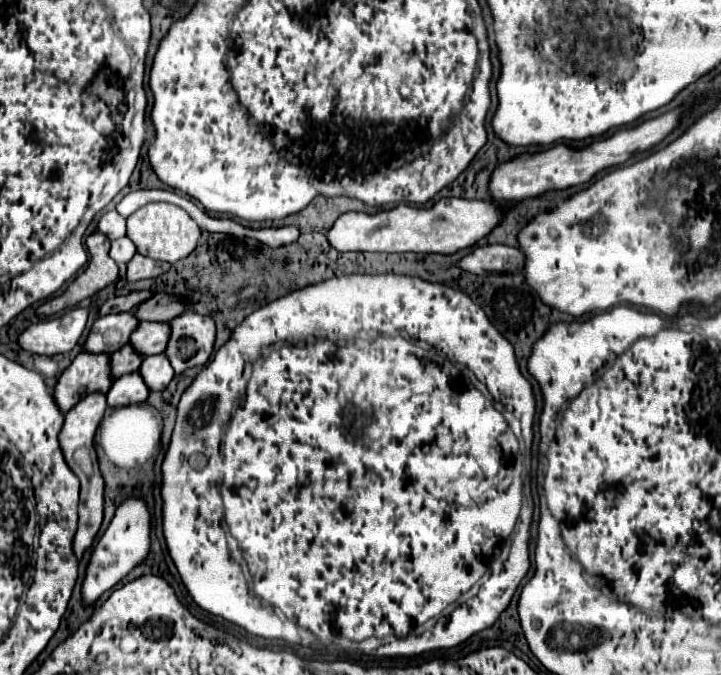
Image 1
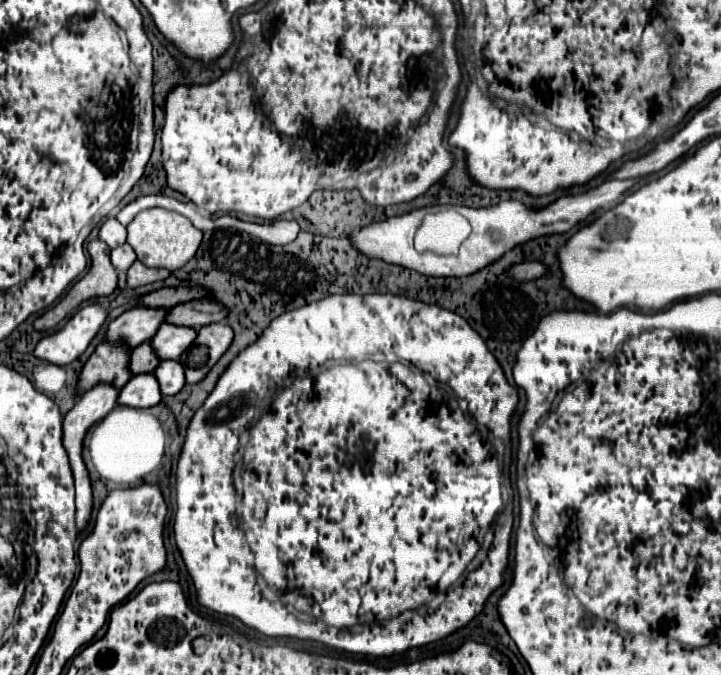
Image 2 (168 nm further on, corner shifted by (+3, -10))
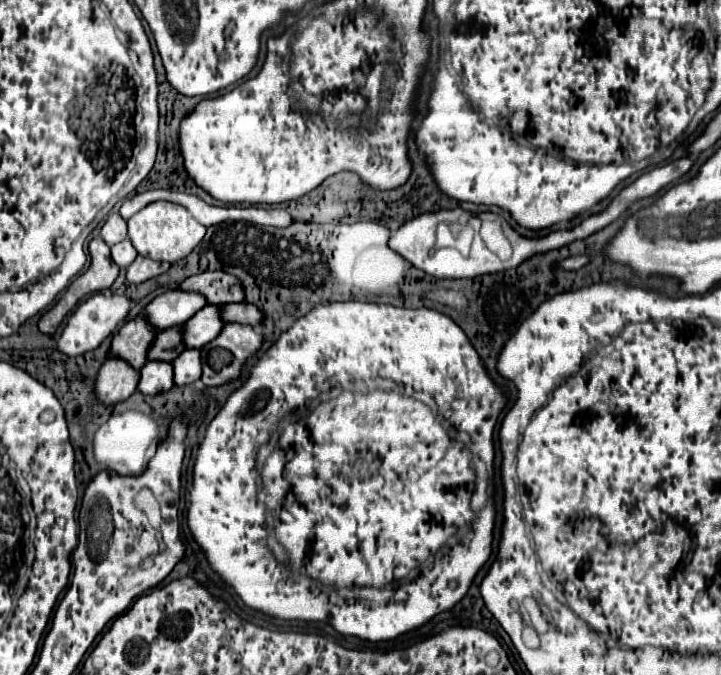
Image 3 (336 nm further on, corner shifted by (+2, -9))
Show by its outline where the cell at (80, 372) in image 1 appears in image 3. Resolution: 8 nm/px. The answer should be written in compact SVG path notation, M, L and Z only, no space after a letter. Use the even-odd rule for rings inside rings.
M141 315L131 321L125 321L123 327L113 335L107 357L121 357L131 363L133 369L141 369L147 363L147 349L153 337L153 327Z

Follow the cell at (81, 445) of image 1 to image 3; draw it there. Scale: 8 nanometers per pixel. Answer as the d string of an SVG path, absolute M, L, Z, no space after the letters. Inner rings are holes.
M107 359L97 375L95 381L95 395L99 405L115 405L133 395L137 389L139 371L135 371L131 365L127 365L121 359Z

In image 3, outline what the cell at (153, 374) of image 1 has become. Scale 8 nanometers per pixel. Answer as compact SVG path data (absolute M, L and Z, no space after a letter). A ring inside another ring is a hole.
M185 349L173 365L173 381L175 385L191 385L201 377L201 355L199 349Z

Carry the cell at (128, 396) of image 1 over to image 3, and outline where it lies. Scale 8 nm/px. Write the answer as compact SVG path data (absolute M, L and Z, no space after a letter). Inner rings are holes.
M149 361L141 369L137 391L143 395L159 395L173 387L173 369L163 361Z

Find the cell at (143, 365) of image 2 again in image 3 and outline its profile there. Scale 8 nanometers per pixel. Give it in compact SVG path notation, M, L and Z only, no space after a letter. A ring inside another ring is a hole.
M169 327L155 335L151 349L147 351L147 361L173 361L185 349L179 327Z

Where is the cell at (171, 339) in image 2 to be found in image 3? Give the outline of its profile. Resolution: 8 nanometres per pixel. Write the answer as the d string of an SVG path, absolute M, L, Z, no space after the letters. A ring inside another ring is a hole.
M205 305L195 317L185 321L183 329L183 343L187 349L201 349L205 343L215 339L219 331L223 329L223 321L219 317L219 307L215 305Z

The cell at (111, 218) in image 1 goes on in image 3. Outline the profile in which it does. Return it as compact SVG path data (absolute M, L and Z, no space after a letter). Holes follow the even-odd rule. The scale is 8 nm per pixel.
M111 213L105 221L105 225L101 227L101 237L105 239L105 243L111 247L119 241L123 241L127 237L127 223L123 221L123 217L119 213Z

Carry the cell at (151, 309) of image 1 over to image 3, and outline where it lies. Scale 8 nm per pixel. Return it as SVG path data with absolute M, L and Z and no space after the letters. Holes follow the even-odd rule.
M227 303L221 307L221 317L225 323L245 323L245 325L257 325L261 319L259 309L249 303Z

